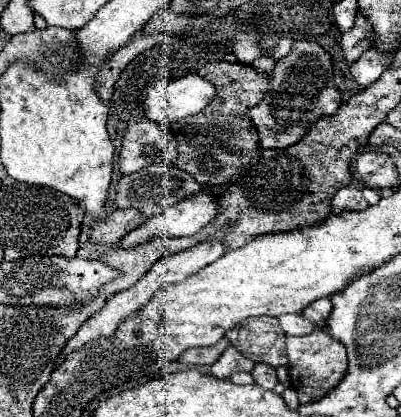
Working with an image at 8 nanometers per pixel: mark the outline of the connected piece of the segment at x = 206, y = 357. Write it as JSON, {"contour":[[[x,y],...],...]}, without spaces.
{"contour":[[[221,338],[215,346],[207,346],[207,348],[193,348],[193,350],[185,350],[183,356],[179,358],[179,362],[183,364],[213,364],[223,350],[229,346],[231,342],[227,338]]]}

